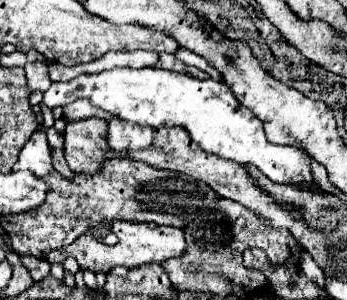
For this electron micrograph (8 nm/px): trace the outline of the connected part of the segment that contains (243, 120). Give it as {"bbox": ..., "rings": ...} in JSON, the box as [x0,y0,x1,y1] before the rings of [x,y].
{"bbox":[44,68,324,192],"rings":[[[114,68],[100,74],[84,74],[70,82],[54,82],[44,92],[44,104],[50,108],[66,106],[78,98],[90,98],[94,106],[142,126],[180,126],[210,154],[238,164],[252,164],[276,184],[294,184],[324,192],[320,186],[314,186],[318,182],[314,180],[308,152],[298,146],[270,144],[264,134],[264,124],[234,98],[226,84],[214,82],[212,78],[196,80],[188,74],[154,68]]]}

